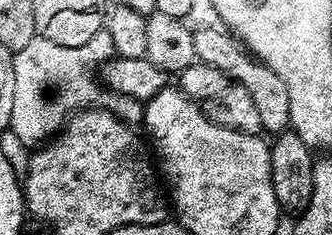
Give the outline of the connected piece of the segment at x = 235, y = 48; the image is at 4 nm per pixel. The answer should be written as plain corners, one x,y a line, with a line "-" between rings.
223,26
196,27
193,30
194,53
197,60
208,65
214,65
216,69
222,69
226,78
238,85
242,85
250,93
254,106
258,109
258,117
261,118
265,132
279,133
289,130
290,127
290,97
286,94
286,81
274,73
255,55
249,53
242,46
239,39
231,31

